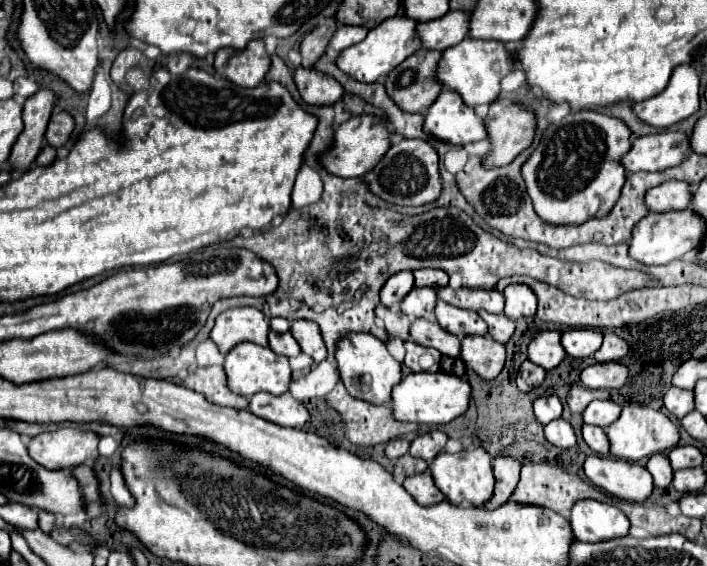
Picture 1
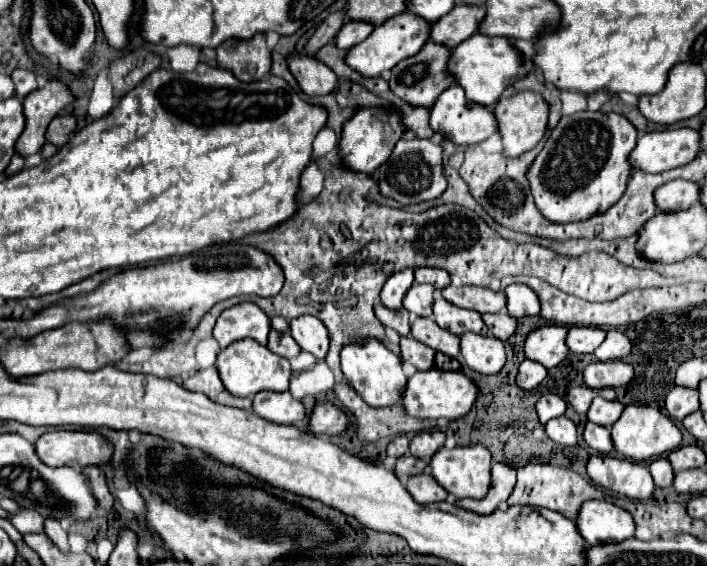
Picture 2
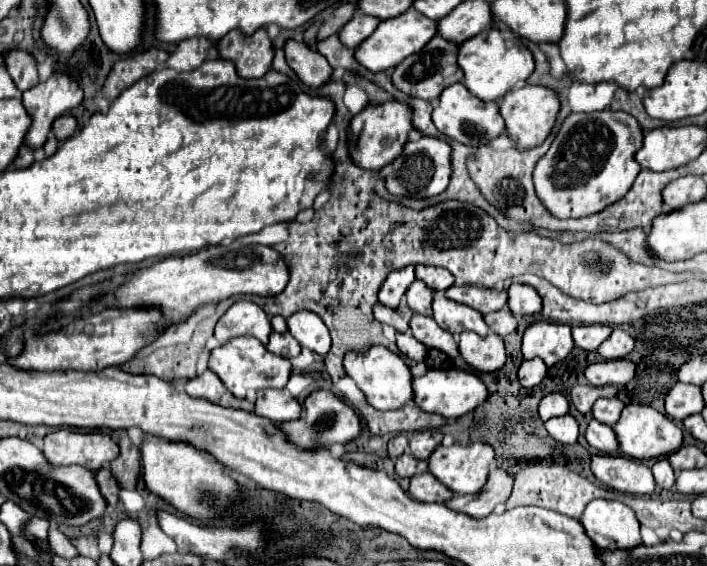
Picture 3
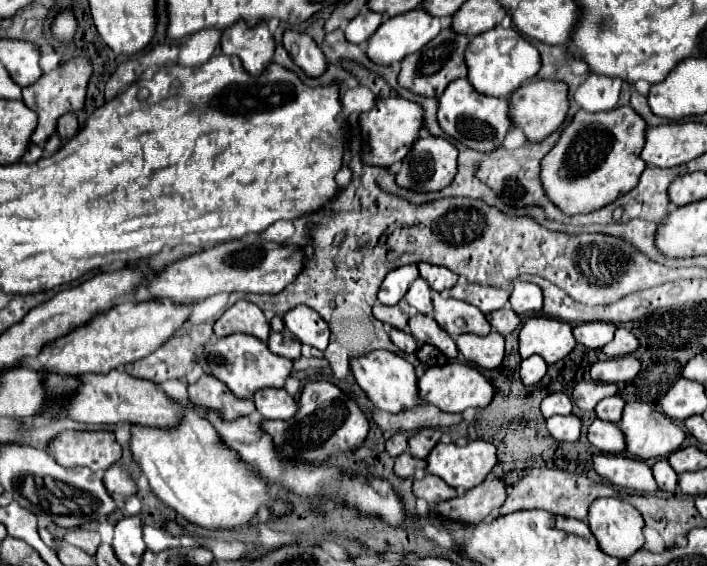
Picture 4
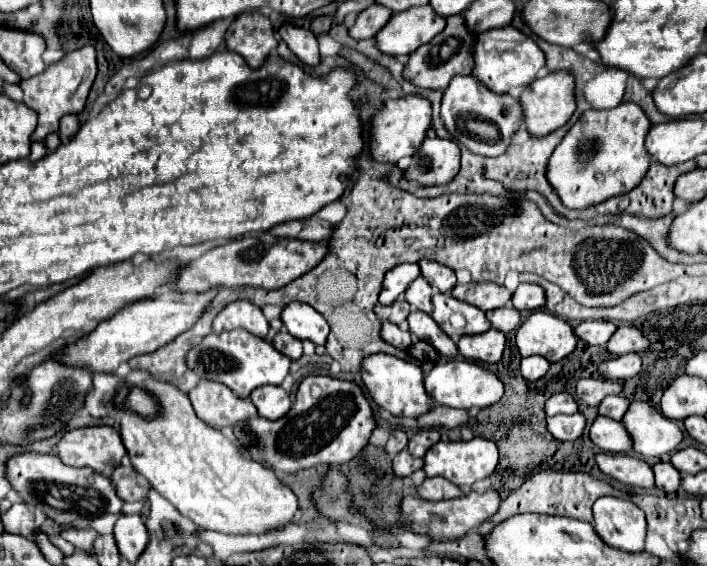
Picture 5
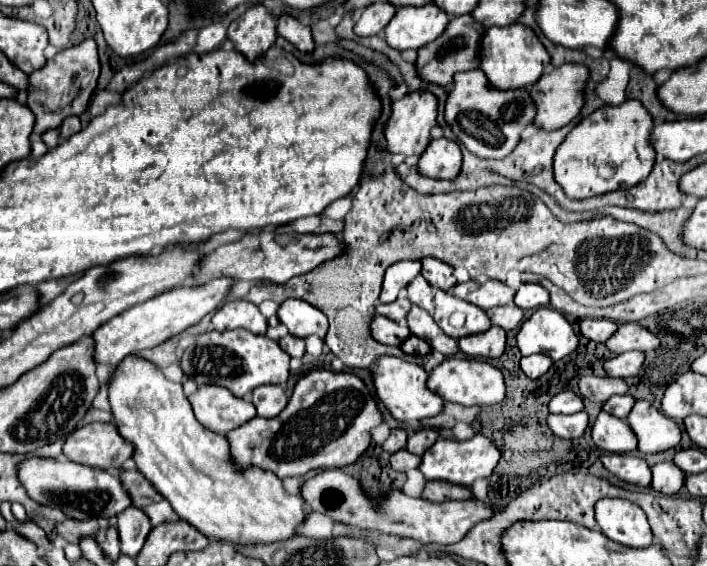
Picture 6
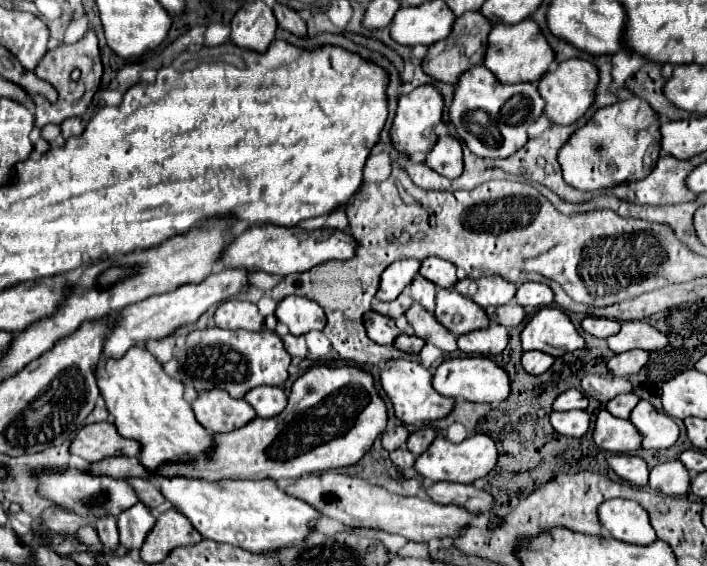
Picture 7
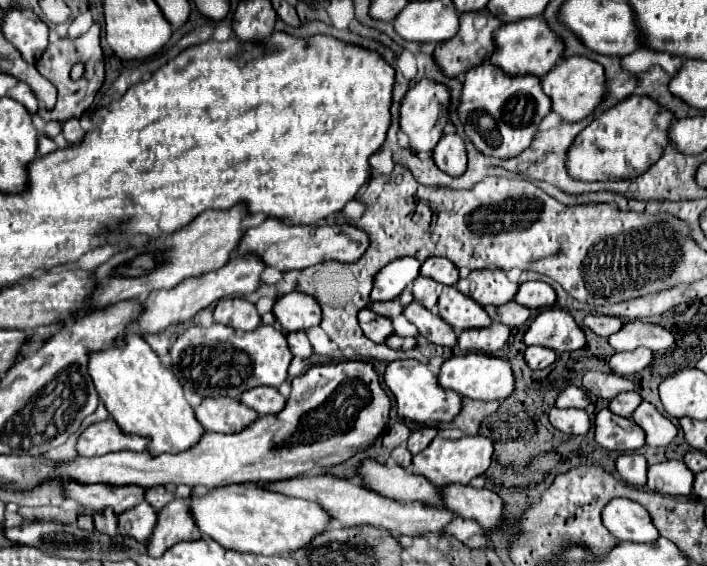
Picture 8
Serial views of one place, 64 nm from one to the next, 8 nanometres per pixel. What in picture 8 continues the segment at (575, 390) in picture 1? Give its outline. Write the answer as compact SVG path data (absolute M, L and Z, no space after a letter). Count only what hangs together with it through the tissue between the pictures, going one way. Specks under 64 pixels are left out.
M586 372L584 374L584 388L592 394L596 394L598 398L606 398L612 400L614 396L618 396L620 392L628 392L634 390L634 380L612 374L612 372Z

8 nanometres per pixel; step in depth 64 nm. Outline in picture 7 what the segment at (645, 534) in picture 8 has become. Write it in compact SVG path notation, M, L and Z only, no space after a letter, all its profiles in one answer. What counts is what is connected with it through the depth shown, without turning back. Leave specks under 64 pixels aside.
M606 500L598 508L598 518L620 542L652 544L658 538L648 520L648 512L634 500Z

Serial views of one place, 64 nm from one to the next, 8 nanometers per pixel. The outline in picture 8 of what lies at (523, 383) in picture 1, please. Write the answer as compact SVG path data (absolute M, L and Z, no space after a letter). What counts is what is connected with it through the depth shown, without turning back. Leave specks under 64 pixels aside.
M528 346L524 358L532 370L542 370L556 360L556 352L546 346Z

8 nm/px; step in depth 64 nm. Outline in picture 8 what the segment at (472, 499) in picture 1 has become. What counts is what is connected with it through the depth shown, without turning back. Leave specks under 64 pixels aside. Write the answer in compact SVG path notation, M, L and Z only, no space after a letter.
M436 436L428 448L424 448L420 454L416 454L412 458L412 472L414 474L420 474L420 476L426 476L432 484L436 486L448 486L448 484L468 484L474 476L480 476L486 472L486 468L490 466L492 462L492 454L494 454L494 448L492 448L492 440L490 438L484 438L484 436L464 436L464 438L458 438L458 440L446 440L446 438L440 438Z

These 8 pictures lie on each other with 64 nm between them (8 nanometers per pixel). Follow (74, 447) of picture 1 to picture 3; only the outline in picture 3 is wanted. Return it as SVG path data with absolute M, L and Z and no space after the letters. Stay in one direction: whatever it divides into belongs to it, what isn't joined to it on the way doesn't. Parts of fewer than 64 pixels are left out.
M58 430L46 436L42 452L54 466L78 464L96 472L108 466L120 448L106 432Z

